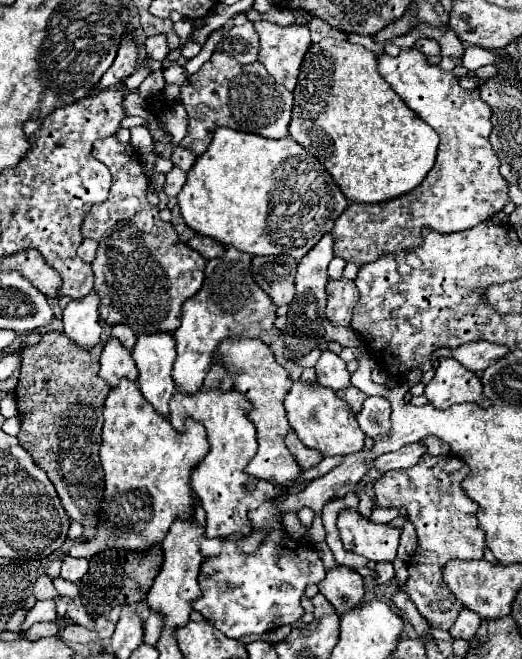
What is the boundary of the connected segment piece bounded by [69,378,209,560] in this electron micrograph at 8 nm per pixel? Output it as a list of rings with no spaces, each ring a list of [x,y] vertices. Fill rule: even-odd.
[[[127,378],[109,392],[103,412],[105,424],[99,452],[105,474],[103,516],[99,516],[95,540],[73,544],[69,550],[69,556],[87,560],[103,550],[103,546],[147,552],[163,542],[175,518],[191,520],[195,514],[191,470],[209,452],[203,424],[187,420],[187,430],[183,434],[177,432],[167,418],[151,408],[139,386]]]

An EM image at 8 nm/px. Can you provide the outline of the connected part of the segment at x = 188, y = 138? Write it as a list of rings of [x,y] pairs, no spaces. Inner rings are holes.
[[[215,50],[213,56],[191,76],[191,84],[181,88],[179,102],[189,118],[187,134],[179,146],[193,150],[195,156],[201,156],[211,144],[213,132],[219,126],[259,134],[265,138],[285,138],[291,122],[293,94],[275,84],[261,62],[239,64],[227,52]]]

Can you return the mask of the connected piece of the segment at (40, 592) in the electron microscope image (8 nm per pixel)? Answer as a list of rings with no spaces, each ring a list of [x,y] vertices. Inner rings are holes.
[[[43,574],[43,576],[39,576],[39,580],[35,582],[33,596],[35,596],[37,600],[51,600],[51,598],[55,598],[55,596],[57,596],[57,590],[55,590],[53,582],[51,582],[45,574]]]

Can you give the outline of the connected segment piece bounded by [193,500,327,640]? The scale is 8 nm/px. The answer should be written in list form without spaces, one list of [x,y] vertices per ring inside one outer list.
[[[265,500],[255,512],[251,512],[249,520],[253,522],[255,530],[267,526],[273,528],[273,532],[265,538],[259,550],[249,556],[237,552],[235,542],[241,540],[239,536],[225,540],[223,552],[217,558],[205,560],[201,566],[199,586],[203,596],[193,602],[193,610],[201,612],[217,630],[235,640],[295,624],[305,614],[299,602],[305,588],[309,584],[319,584],[327,574],[317,550],[311,550],[305,544],[293,546],[293,542],[287,538],[283,526],[277,522],[273,500]]]

